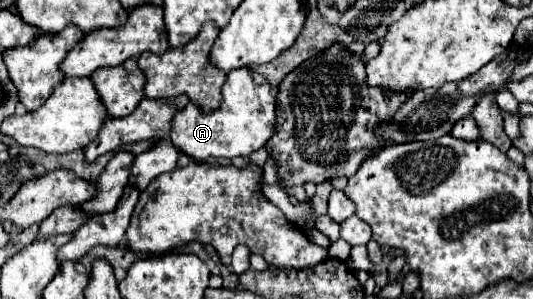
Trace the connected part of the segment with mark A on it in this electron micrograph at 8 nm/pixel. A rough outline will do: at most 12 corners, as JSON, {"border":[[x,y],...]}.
{"border":[[230,71],[222,105],[188,103],[170,139],[200,163],[248,157],[276,131],[270,81]]}

